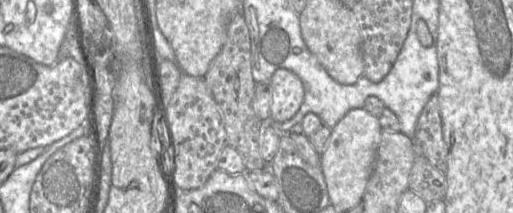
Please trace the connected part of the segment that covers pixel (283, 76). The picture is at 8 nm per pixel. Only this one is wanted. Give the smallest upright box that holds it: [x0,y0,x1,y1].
[270,69,304,122]

